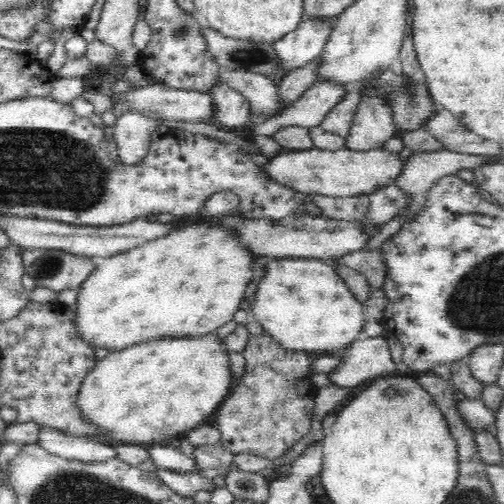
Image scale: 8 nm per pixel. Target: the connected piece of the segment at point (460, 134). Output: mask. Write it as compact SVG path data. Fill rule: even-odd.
M440 110L426 122L426 127L432 135L449 151L472 153L476 155L497 155L501 152L500 143L486 142L487 138L479 137L464 126L448 110Z

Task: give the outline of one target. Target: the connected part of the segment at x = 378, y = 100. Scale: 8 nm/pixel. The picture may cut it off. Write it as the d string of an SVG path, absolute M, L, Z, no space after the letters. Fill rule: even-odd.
M366 94L365 100L358 105L344 146L348 150L365 151L382 147L387 140L398 136L391 112L381 96Z

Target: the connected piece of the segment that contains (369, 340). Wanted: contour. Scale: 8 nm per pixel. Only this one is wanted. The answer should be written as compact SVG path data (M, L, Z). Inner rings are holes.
M385 336L360 337L342 352L336 351L335 356L340 362L328 374L328 380L338 388L354 388L369 379L398 374Z

